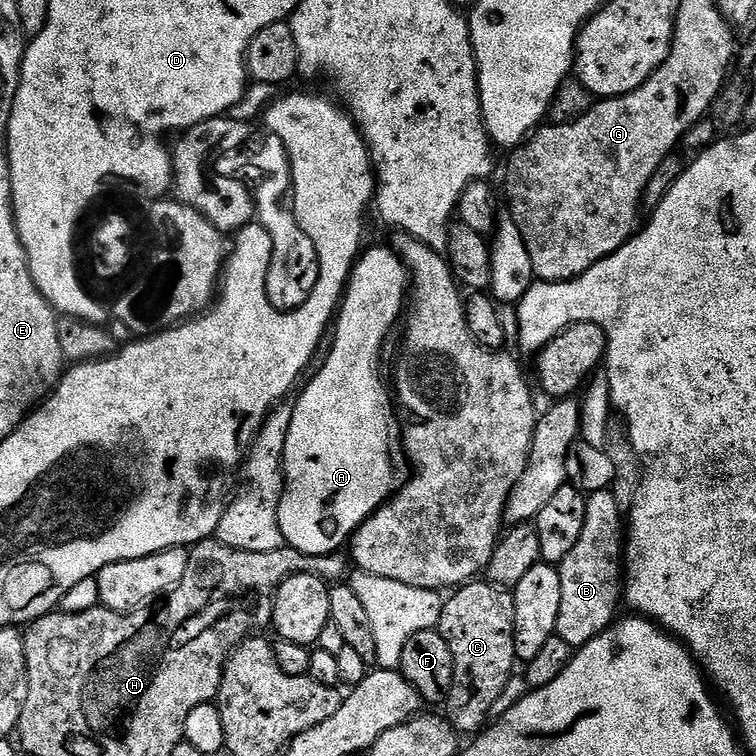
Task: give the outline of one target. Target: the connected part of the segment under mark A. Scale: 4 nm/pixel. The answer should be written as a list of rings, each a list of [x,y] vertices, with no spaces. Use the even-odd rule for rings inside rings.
[[[391,247],[372,248],[363,253],[355,261],[352,274],[348,277],[348,282],[344,290],[344,295],[338,309],[338,317],[334,322],[334,332],[336,337],[332,340],[332,349],[328,352],[328,357],[324,360],[324,365],[316,372],[316,377],[303,385],[304,393],[300,396],[300,401],[295,401],[292,410],[292,421],[290,422],[290,434],[286,434],[286,450],[284,451],[284,493],[280,496],[278,506],[278,526],[284,535],[284,543],[287,547],[297,548],[302,554],[311,556],[321,556],[327,552],[339,552],[351,541],[352,536],[365,524],[368,519],[377,512],[388,500],[391,500],[405,484],[408,483],[410,475],[410,465],[402,443],[402,424],[396,421],[397,409],[394,407],[394,396],[390,391],[390,384],[384,381],[384,372],[380,369],[380,359],[384,356],[384,343],[388,340],[388,335],[392,332],[392,327],[396,323],[401,323],[406,312],[406,297],[410,292],[410,273],[404,267],[403,260],[396,255]]]

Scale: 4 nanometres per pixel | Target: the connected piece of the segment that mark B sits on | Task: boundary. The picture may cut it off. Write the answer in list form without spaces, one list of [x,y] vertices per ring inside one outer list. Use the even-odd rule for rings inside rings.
[[[610,490],[597,491],[588,496],[586,523],[582,526],[582,535],[578,537],[574,550],[566,554],[566,558],[558,567],[562,578],[562,606],[558,610],[556,635],[572,649],[579,650],[586,647],[594,638],[601,636],[607,628],[612,627],[618,616],[616,607],[621,607],[622,604],[626,567],[626,520],[618,512],[614,494]]]

